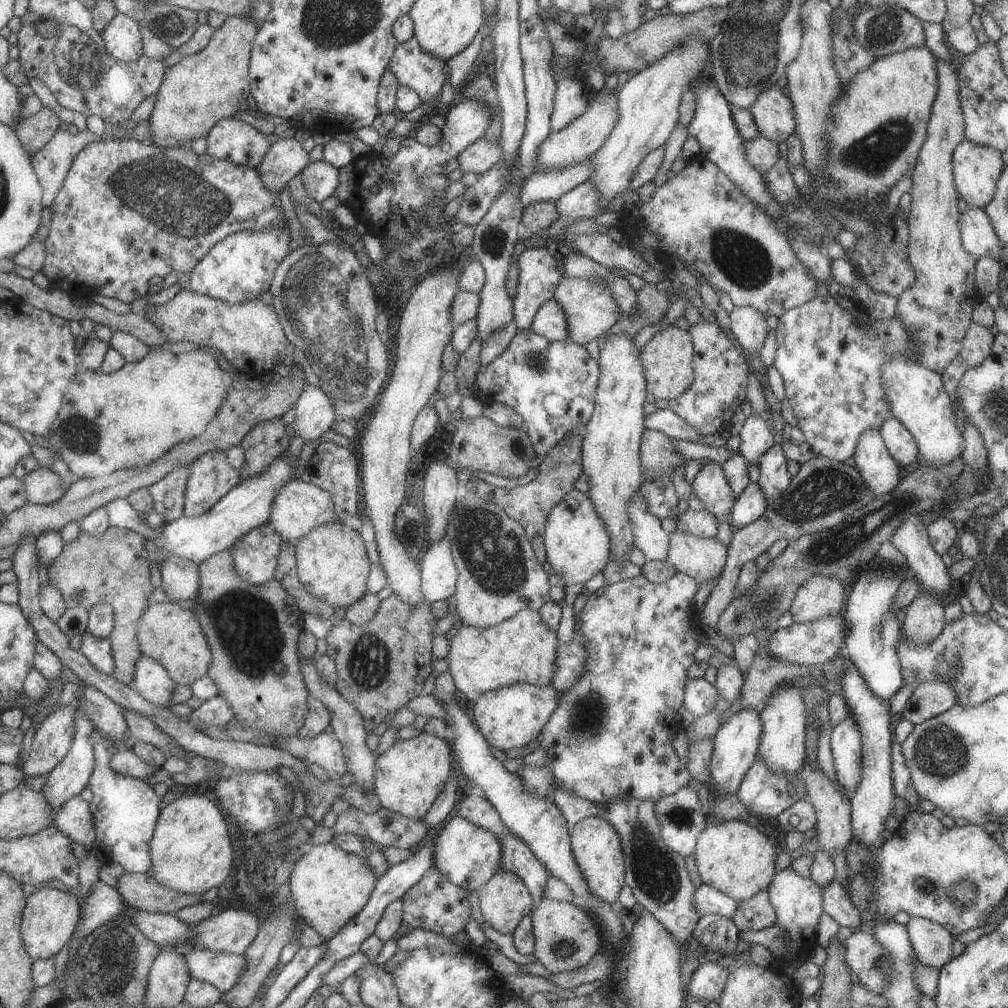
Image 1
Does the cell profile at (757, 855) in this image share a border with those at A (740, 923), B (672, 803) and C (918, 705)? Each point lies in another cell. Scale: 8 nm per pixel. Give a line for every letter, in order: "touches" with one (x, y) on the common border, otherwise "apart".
A: touches (752, 896)
B: touches (697, 837)
C: apart

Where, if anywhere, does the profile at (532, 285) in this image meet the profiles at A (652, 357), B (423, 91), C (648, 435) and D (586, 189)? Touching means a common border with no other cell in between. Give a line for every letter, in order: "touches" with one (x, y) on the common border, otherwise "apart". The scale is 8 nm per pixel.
A: apart
B: apart
C: apart
D: apart

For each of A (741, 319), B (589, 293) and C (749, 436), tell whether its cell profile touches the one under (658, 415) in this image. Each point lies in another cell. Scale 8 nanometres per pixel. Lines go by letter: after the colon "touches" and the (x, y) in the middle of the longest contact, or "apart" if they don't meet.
A: apart
B: apart
C: apart

